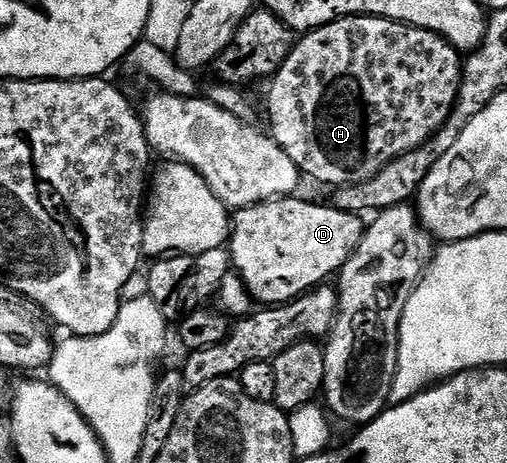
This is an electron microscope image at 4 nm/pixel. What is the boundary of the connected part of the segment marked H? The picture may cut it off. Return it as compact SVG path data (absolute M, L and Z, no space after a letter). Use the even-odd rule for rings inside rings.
M342 16L339 20L315 28L312 32L300 35L294 41L294 47L285 58L283 65L270 77L271 89L267 92L267 120L271 123L269 135L293 158L304 177L312 176L319 184L342 186L360 184L372 180L389 162L404 156L409 150L419 148L435 135L437 130L449 118L459 93L459 82L463 79L463 60L459 49L454 48L443 36L418 28L412 24L402 24L396 20L387 20L384 16Z

